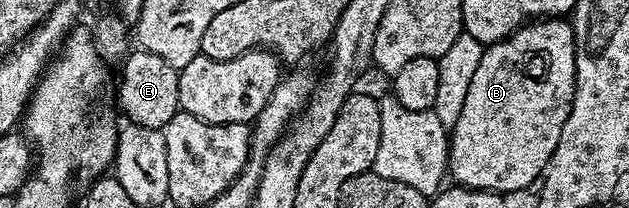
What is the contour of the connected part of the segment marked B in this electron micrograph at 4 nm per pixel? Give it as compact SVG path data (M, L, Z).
M554 16L549 20L534 20L514 31L500 42L487 45L482 52L482 59L476 72L472 76L472 84L468 84L468 97L464 100L464 109L460 111L460 120L449 131L450 160L448 174L455 178L457 185L471 190L493 190L507 192L506 190L522 190L541 179L547 164L550 162L552 152L560 140L560 132L564 128L564 120L568 120L570 110L574 107L574 81L576 80L576 60L574 59L574 27L569 21Z

